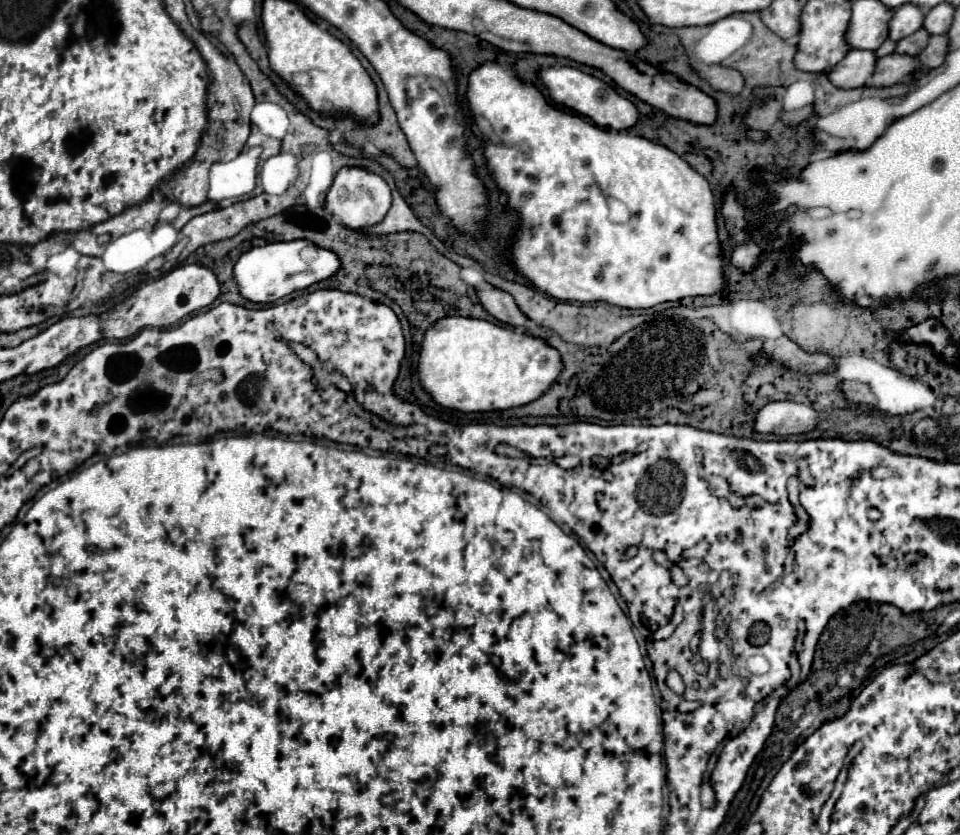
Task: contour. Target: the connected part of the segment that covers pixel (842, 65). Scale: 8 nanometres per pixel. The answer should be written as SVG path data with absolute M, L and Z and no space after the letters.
M852 49L834 69L828 73L830 81L842 89L856 89L870 83L878 57L874 51Z

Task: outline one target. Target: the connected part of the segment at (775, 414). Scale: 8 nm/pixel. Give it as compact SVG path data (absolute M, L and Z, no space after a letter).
M772 401L758 411L756 431L776 435L800 435L816 429L820 413L794 401Z

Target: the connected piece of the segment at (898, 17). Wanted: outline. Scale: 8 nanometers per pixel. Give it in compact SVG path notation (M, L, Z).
M900 5L894 11L894 17L890 21L890 39L900 41L900 39L912 35L914 31L918 31L922 27L924 17L926 17L926 9L922 9L918 5Z

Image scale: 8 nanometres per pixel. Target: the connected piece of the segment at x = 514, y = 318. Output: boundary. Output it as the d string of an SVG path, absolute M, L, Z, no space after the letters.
M476 287L476 295L478 295L482 307L492 317L496 317L502 323L506 321L512 327L524 327L526 315L518 309L514 299L506 291L502 291L502 289L478 289Z

